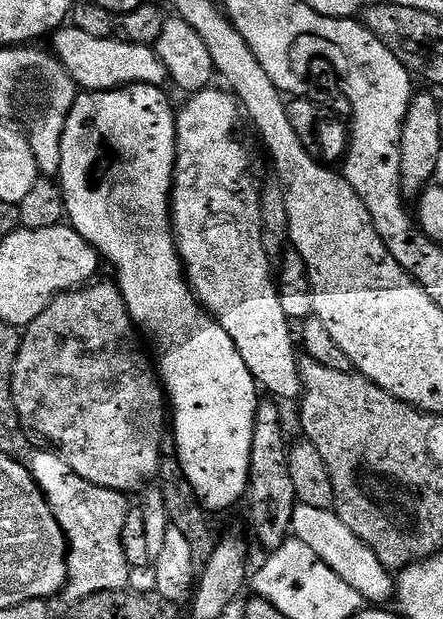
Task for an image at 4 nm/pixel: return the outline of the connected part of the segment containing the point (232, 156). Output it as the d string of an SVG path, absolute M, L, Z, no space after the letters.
M210 86L202 92L194 92L188 97L189 100L176 113L177 117L177 160L173 164L173 191L171 193L171 215L173 217L173 235L177 241L177 252L181 256L181 262L185 269L185 279L189 282L189 287L193 289L201 305L209 311L215 319L231 334L231 342L243 354L243 362L251 370L251 374L257 379L258 385L265 388L278 401L293 400L300 397L303 389L301 387L301 365L299 363L299 348L295 343L295 332L291 327L291 321L287 314L283 314L283 302L277 293L275 283L275 272L271 267L271 262L263 250L263 238L261 237L261 193L262 189L257 188L257 180L253 177L253 160L249 157L249 152L245 149L245 144L236 136L237 127L243 124L243 112L237 103L237 97L220 87Z

